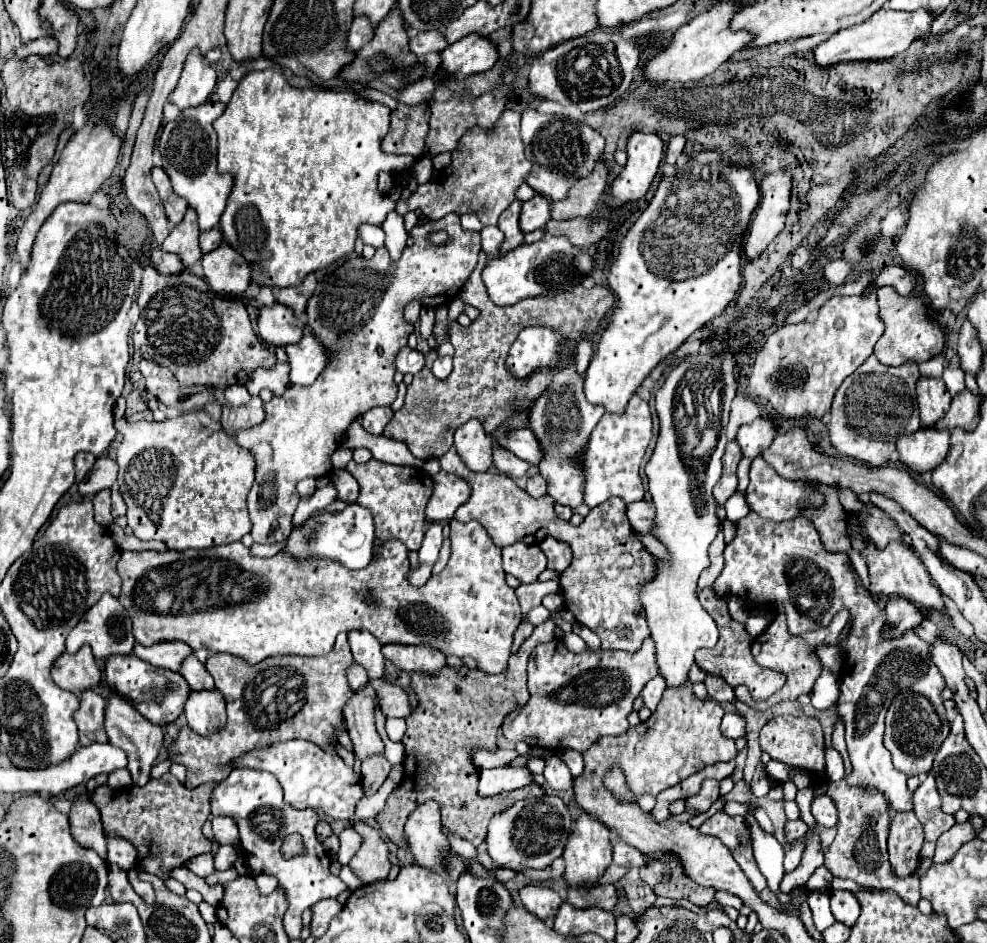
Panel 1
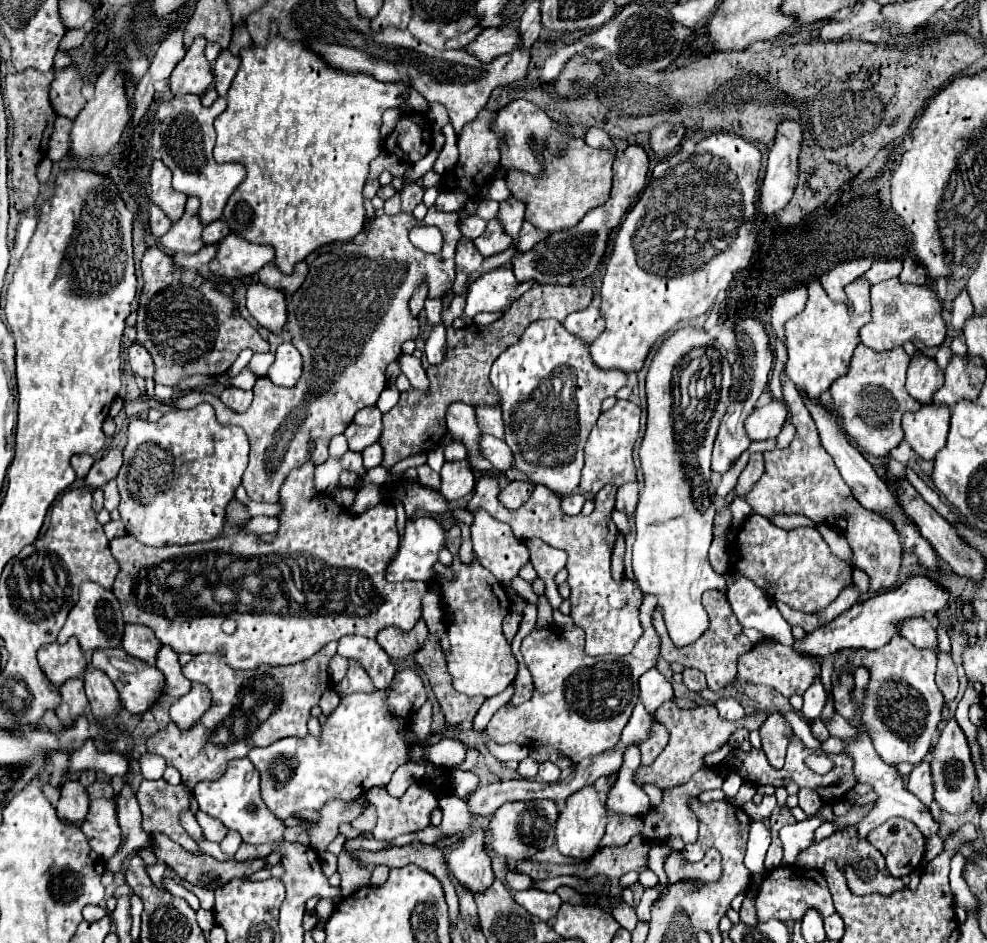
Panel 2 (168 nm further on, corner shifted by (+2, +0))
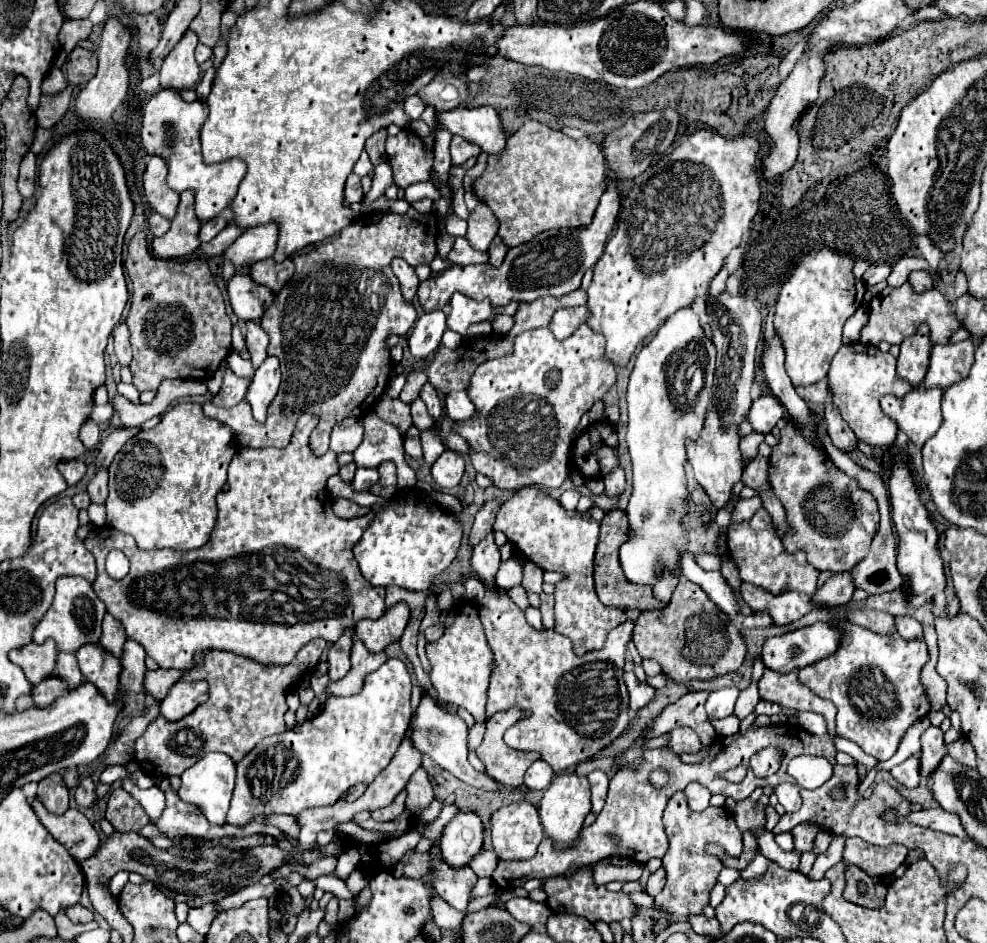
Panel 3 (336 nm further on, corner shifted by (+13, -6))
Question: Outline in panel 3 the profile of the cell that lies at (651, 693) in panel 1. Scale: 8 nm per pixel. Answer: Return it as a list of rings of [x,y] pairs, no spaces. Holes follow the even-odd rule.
[[[626,672],[624,674],[624,682],[628,686],[628,692],[630,692],[630,708],[636,712],[640,708],[644,708],[652,698],[654,698],[654,688],[648,686],[648,684],[642,684],[634,672]]]

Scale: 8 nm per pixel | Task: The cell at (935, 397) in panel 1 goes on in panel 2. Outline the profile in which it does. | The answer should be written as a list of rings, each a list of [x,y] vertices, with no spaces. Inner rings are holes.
[[[917,352],[911,356],[907,368],[907,392],[921,404],[933,402],[933,392],[943,386],[943,370],[935,358]]]

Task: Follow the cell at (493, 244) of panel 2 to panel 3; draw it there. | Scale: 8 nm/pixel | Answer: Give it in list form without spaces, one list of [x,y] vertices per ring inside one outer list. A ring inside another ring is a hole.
[[[456,238],[452,252],[448,254],[448,260],[458,266],[468,266],[468,264],[484,264],[488,262],[488,252],[480,252],[470,246],[466,238]]]

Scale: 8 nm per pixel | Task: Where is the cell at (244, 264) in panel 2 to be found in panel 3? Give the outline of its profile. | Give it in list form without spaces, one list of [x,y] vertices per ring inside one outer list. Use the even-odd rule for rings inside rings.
[[[272,224],[264,228],[250,228],[242,236],[238,236],[224,252],[224,260],[238,266],[252,266],[254,262],[266,260],[272,256],[276,248],[276,228]]]

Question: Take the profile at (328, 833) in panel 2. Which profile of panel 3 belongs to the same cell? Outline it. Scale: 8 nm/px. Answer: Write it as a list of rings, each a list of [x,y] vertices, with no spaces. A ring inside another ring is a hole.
[[[268,816],[268,824],[278,826],[288,838],[298,838],[300,834],[300,824],[296,816]]]

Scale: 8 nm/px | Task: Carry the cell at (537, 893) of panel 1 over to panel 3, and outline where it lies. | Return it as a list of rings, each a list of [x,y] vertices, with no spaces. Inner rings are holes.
[[[512,898],[506,902],[506,910],[528,926],[536,926],[538,922],[546,922],[550,916],[550,908],[546,902],[534,902],[530,898]]]

